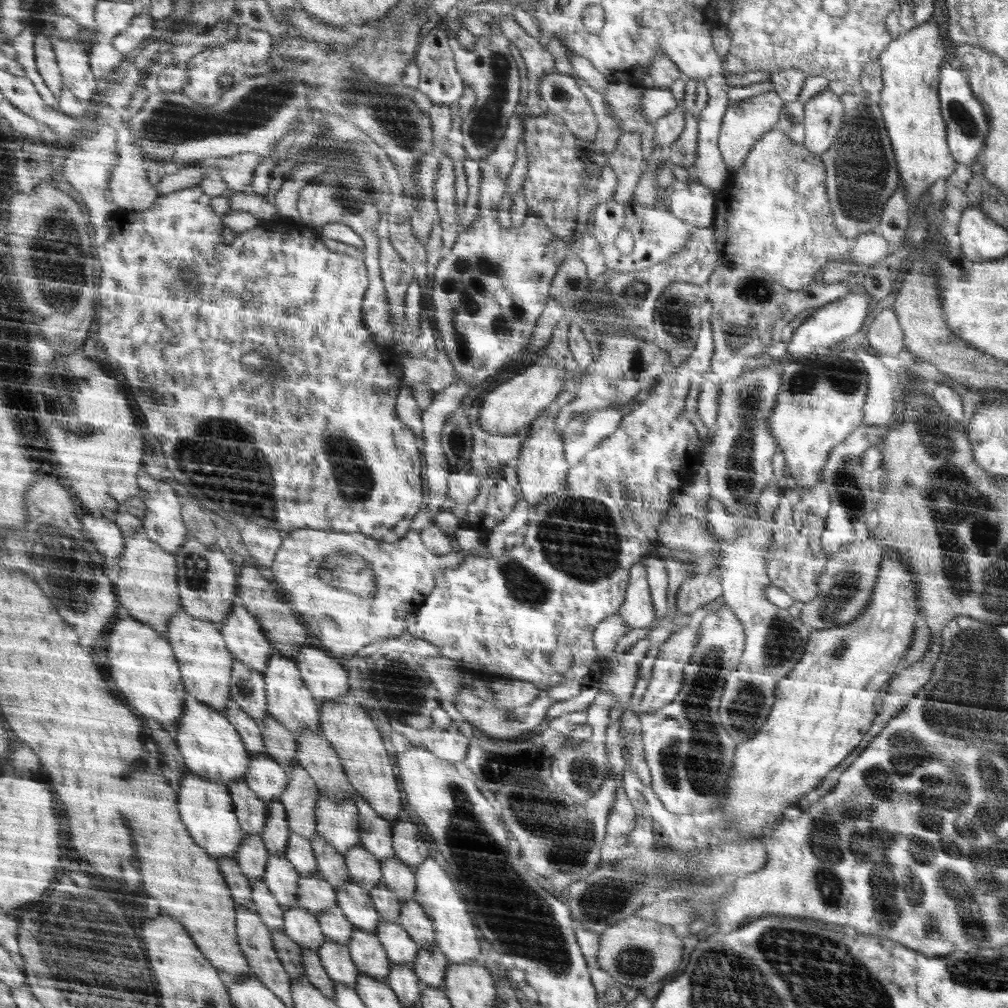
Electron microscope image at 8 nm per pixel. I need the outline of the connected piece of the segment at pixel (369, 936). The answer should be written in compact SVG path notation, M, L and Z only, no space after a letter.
M354 927L347 947L349 948L349 955L360 973L386 983L388 971L393 964L387 957L377 935Z

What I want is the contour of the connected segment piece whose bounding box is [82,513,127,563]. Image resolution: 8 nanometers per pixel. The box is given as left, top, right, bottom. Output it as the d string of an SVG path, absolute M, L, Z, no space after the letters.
M86 514L82 518L84 527L91 533L91 539L99 547L99 551L106 557L119 563L126 548L127 537L122 528L110 516L92 516Z

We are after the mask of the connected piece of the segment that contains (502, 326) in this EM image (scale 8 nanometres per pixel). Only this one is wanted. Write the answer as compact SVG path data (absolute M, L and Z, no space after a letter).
M516 113L508 121L507 130L497 147L487 158L479 161L481 181L478 201L478 214L474 224L466 230L460 231L457 240L444 254L438 263L434 275L432 289L432 304L434 304L434 318L436 328L444 340L446 354L450 356L452 366L456 366L456 380L462 380L468 385L480 384L490 374L494 374L504 362L508 362L512 354L522 352L530 344L532 330L546 308L547 298L550 296L551 282L556 271L560 269L564 260L571 254L578 255L587 266L588 278L598 278L608 272L604 262L602 246L595 235L584 229L573 238L563 238L552 234L546 223L537 214L530 216L521 228L502 228L497 221L497 208L505 191L507 178L516 161L517 146L521 144L523 122Z

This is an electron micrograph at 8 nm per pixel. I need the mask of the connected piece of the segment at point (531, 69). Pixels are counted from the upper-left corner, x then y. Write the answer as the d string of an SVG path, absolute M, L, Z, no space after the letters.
M512 14L505 16L498 24L502 34L520 50L528 70L529 95L523 115L533 117L549 112L538 106L538 83L542 76L554 71L555 58L547 51L546 46L542 46L538 38L528 35L522 26L516 23Z

